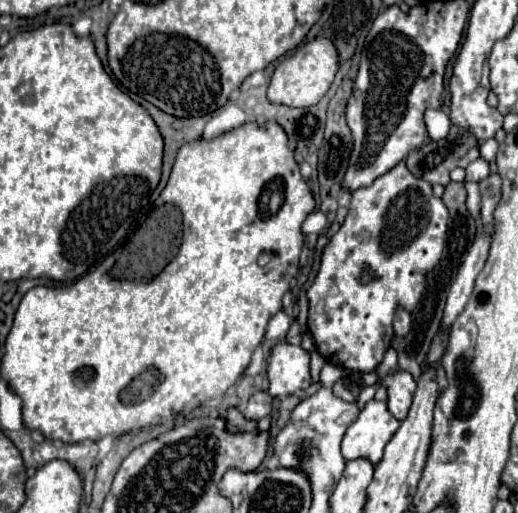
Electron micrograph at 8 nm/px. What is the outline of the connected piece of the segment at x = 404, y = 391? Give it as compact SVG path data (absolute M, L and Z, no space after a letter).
M389 347L386 355L384 355L384 361L376 369L376 375L380 377L382 385L386 387L386 393L388 393L388 401L386 401L388 411L396 419L402 421L408 415L410 403L412 403L412 397L414 397L414 391L416 391L416 381L406 371L394 371L392 373L392 369L397 364L397 353L395 349Z

